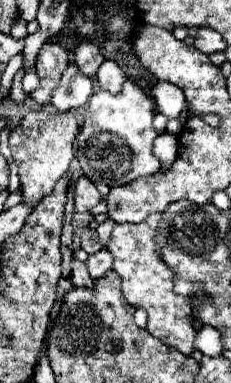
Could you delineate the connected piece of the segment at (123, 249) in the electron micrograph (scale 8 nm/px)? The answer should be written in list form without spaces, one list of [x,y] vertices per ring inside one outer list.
[[[152,214],[144,222],[138,222],[138,224],[130,224],[130,222],[116,224],[106,250],[114,256],[112,270],[116,270],[116,274],[122,280],[120,288],[122,288],[124,298],[136,308],[144,308],[148,312],[146,330],[168,348],[176,348],[178,352],[190,356],[192,344],[196,338],[196,330],[190,318],[192,308],[190,308],[188,296],[180,296],[172,290],[174,272],[162,262],[160,254],[154,248],[154,236],[156,236],[156,228],[160,222],[162,222],[162,214]]]

